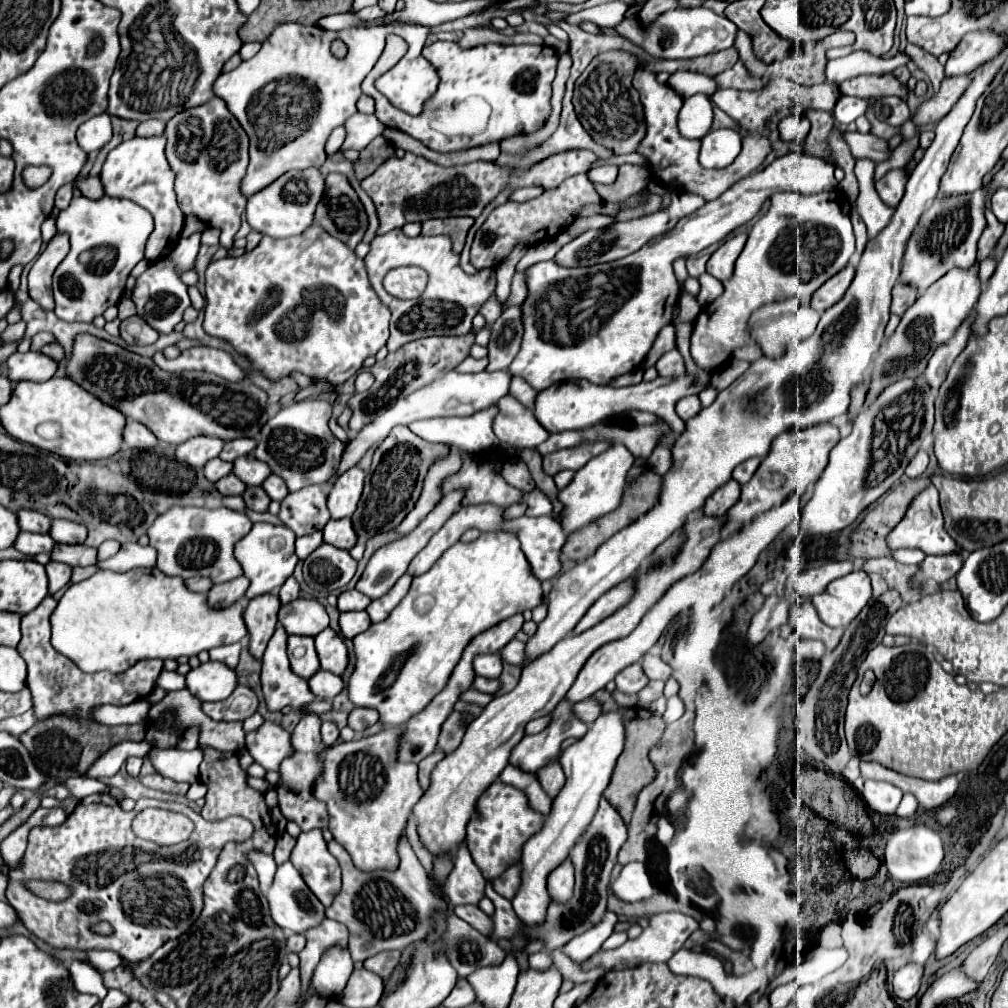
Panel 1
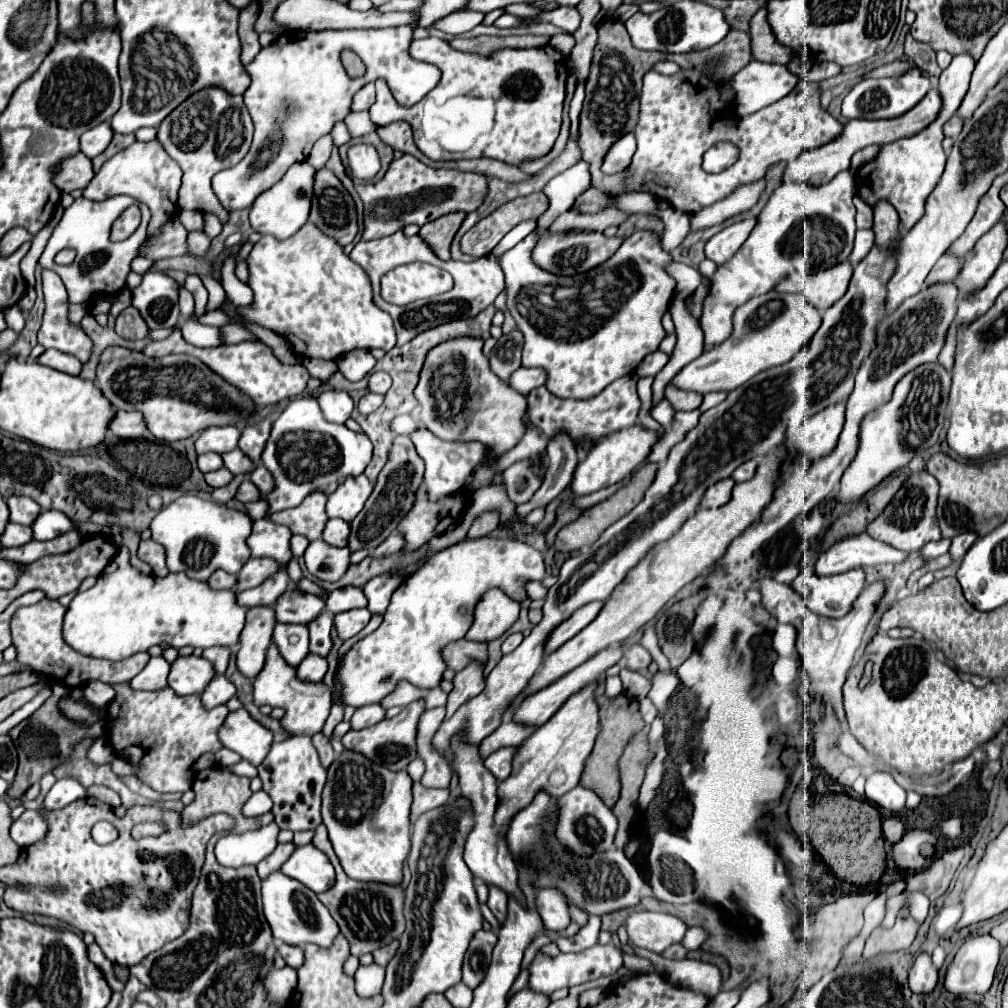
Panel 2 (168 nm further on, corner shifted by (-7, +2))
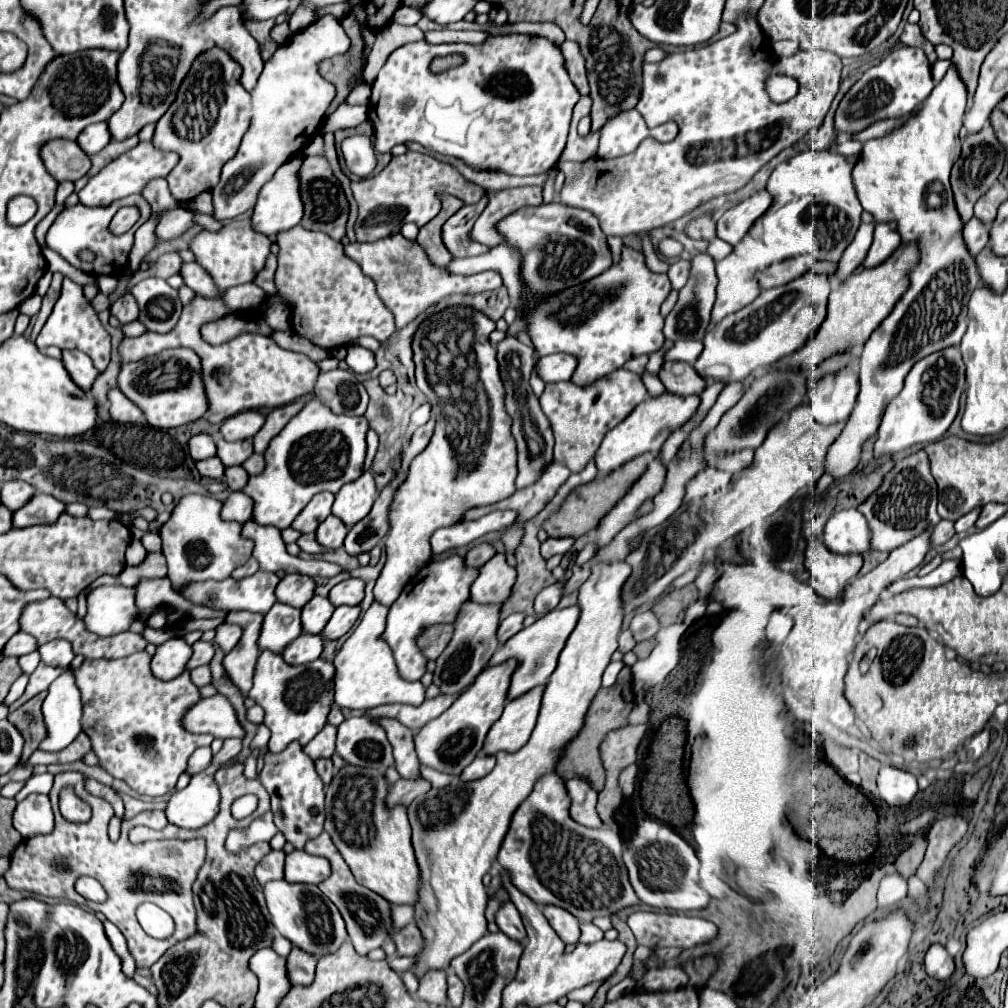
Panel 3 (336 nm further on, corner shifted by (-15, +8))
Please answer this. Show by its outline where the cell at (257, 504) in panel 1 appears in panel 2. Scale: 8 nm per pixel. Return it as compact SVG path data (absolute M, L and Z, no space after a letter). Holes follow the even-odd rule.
M244 479L244 481L242 481L242 485L240 485L240 487L238 487L238 491L236 491L236 499L238 499L238 501L242 501L242 503L256 501L256 499L260 499L260 491L256 489L256 485L254 485L254 483L250 483L250 479Z

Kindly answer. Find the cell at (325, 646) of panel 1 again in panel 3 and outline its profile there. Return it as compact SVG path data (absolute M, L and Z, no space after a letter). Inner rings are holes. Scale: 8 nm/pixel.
M320 595L312 597L312 601L302 609L304 631L312 633L312 635L322 635L322 631L328 625L334 609L336 607L326 597L320 597Z

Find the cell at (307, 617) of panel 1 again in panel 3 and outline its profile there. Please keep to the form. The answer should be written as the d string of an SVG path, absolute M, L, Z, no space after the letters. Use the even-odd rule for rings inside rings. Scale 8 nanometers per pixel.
M286 575L276 587L276 599L284 605L302 609L316 595L316 583L308 575Z

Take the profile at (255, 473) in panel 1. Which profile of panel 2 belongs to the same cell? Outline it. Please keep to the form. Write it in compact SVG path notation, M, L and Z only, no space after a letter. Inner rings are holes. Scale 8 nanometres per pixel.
M234 449L234 451L228 451L222 455L222 461L224 461L224 467L228 471L232 471L232 475L238 475L238 473L246 473L246 471L252 471L252 461L240 451L240 449Z

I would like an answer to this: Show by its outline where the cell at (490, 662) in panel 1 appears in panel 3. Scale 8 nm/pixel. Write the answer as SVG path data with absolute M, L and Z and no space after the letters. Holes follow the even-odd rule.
M434 625L432 629L428 629L428 633L420 637L420 647L424 649L424 655L430 661L438 659L444 653L448 641L452 641L452 633L454 633L452 625Z

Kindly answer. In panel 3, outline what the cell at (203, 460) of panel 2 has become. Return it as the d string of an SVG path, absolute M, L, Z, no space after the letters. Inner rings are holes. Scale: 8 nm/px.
M194 435L190 439L190 457L196 461L216 455L216 441L210 435Z

